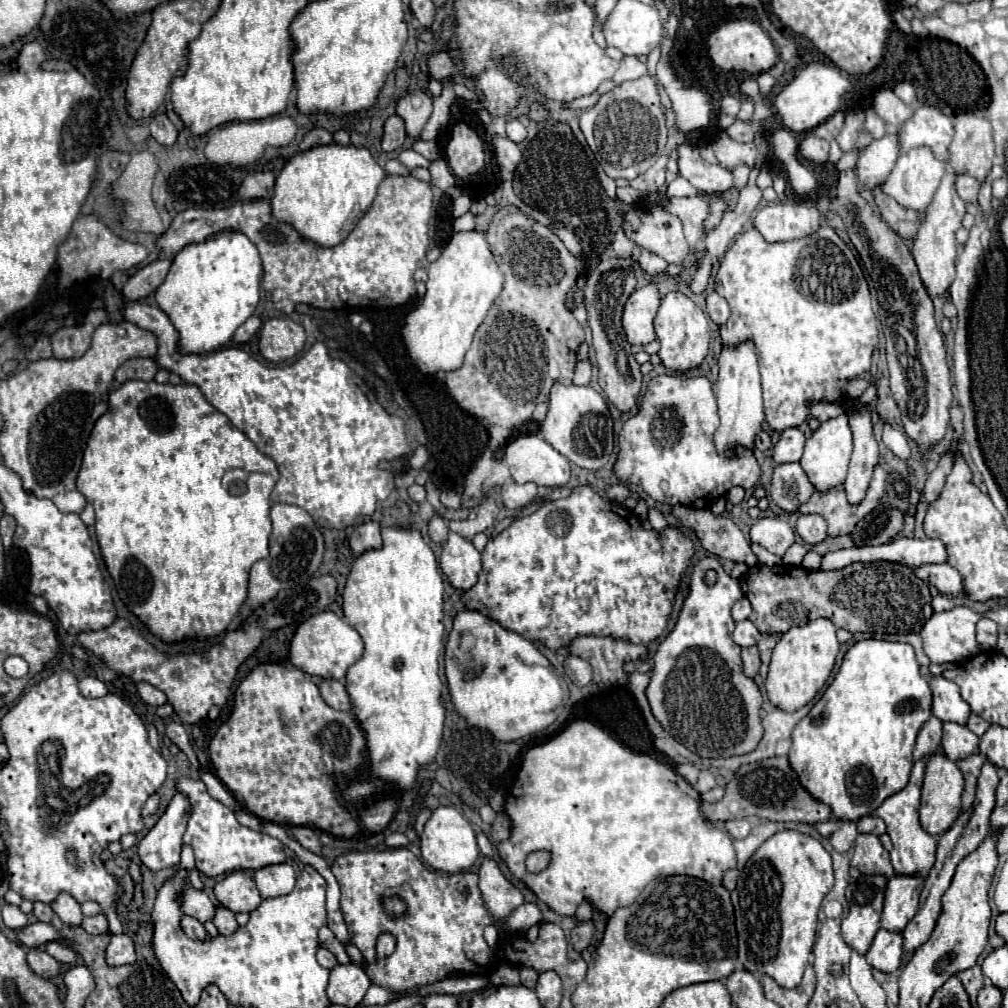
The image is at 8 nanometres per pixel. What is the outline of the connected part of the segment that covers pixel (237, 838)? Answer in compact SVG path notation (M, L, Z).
M179 777L177 791L187 795L189 803L191 803L191 815L189 815L187 831L183 835L183 845L193 847L195 867L205 877L219 877L219 875L225 875L225 873L231 873L237 869L259 869L265 865L285 861L285 851L283 851L283 845L279 839L239 825L233 811L227 805L223 805L221 801L213 799L201 779Z

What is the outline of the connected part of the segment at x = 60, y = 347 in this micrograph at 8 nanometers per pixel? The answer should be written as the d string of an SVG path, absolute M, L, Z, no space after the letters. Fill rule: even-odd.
M103 309L89 311L83 325L75 327L63 327L51 337L53 345L53 357L55 359L75 359L81 357L91 343L93 331L107 319L107 313Z

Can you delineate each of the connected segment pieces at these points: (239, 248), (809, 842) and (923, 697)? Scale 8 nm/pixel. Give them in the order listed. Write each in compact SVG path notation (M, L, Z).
M221 231L209 235L201 243L189 243L179 253L175 253L169 273L161 287L155 293L157 305L169 315L173 325L179 331L179 351L181 353L211 353L217 347L227 345L233 339L233 333L243 325L255 311L261 295L263 267L257 247L241 231Z
M779 831L769 837L749 859L745 869L739 875L737 887L731 891L731 901L735 907L735 925L739 935L737 947L737 965L749 973L769 975L783 989L793 989L801 983L805 965L809 963L809 953L815 943L817 931L817 913L823 897L833 887L833 869L831 857L813 837L807 837L799 831Z
M875 639L859 641L843 657L843 663L839 667L839 673L835 675L833 683L827 687L825 695L813 705L813 709L809 711L809 715L803 717L795 725L795 729L793 729L793 745L791 745L791 751L789 751L791 769L797 773L799 783L803 785L803 789L815 801L821 801L821 803L825 803L825 805L831 807L831 817L833 819L859 821L861 817L871 815L887 797L895 795L897 791L901 791L907 785L909 775L911 775L911 769L913 769L913 747L915 747L915 739L917 739L917 733L921 731L921 727L929 721L929 717L931 717L931 689L929 689L927 681L919 673L919 663L915 661L913 647L907 645L907 643L891 643L891 641L875 641Z

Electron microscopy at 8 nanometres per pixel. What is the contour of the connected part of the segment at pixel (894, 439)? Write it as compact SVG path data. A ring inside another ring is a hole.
M885 424L882 434L883 443L898 457L907 460L910 456L910 448L907 437L901 431Z

